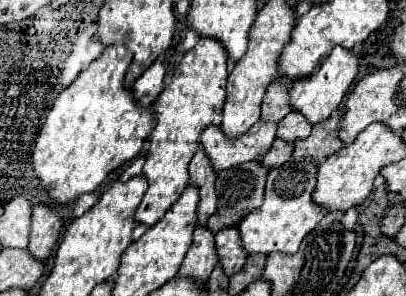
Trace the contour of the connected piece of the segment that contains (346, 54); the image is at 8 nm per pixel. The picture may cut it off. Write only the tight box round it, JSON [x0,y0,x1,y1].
[291,46,359,124]

